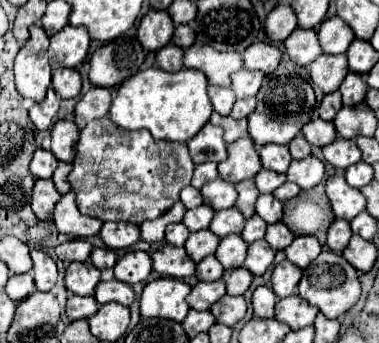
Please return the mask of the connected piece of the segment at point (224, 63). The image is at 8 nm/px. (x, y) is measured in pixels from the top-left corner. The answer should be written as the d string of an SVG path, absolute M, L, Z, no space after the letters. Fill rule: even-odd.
M194 44L184 54L184 68L202 70L210 84L230 86L230 74L242 68L242 56L218 52L204 44Z

